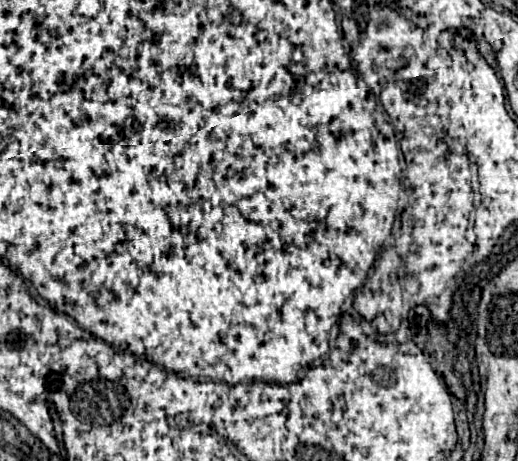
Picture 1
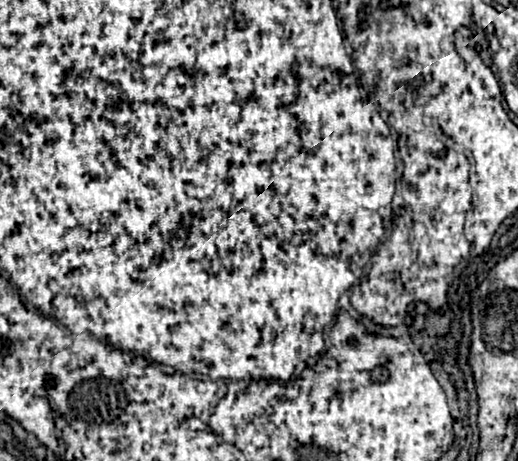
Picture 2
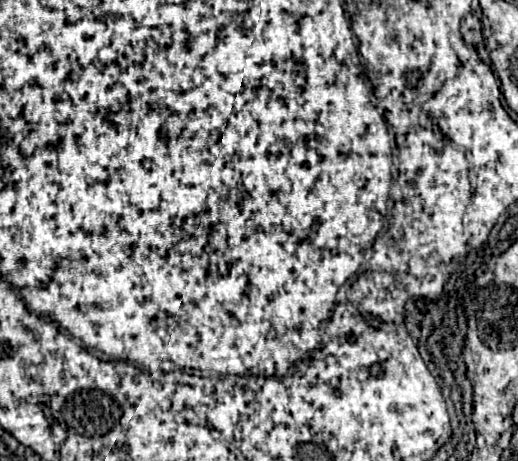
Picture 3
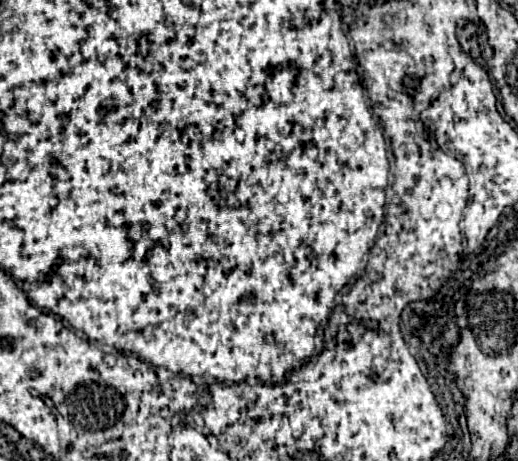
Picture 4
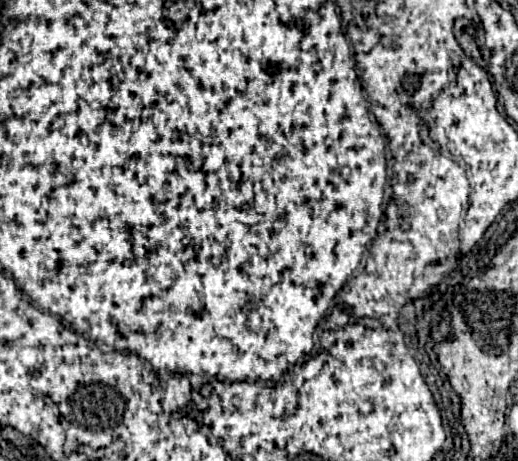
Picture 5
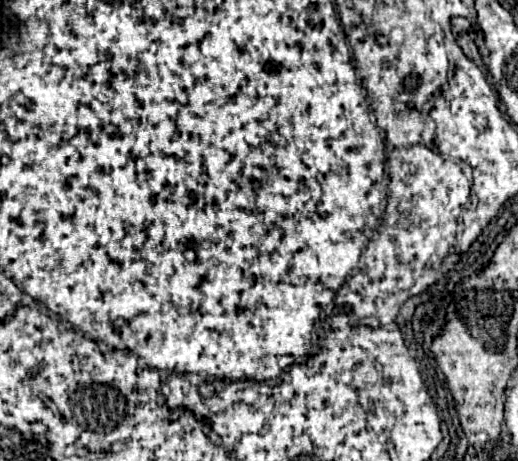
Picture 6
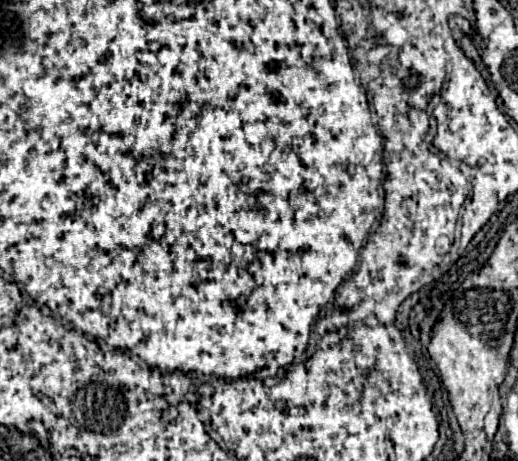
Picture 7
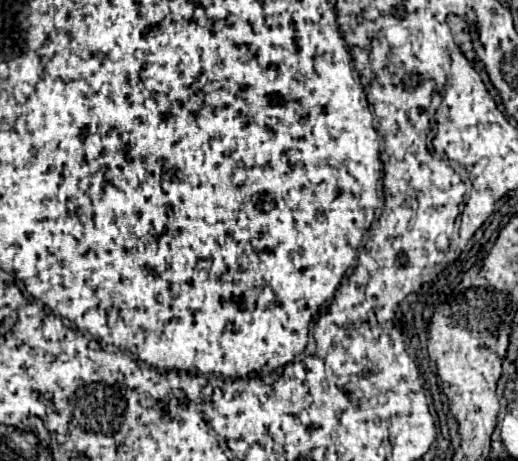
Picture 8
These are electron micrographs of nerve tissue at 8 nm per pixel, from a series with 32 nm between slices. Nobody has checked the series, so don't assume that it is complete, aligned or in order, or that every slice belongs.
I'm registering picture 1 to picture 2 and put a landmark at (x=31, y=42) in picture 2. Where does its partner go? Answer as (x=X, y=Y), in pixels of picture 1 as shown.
(x=28, y=40)

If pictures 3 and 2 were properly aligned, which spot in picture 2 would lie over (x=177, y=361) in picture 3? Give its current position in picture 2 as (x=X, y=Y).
(x=178, y=364)

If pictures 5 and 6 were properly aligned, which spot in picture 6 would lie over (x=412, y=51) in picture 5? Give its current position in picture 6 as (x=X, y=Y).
(x=412, y=51)

